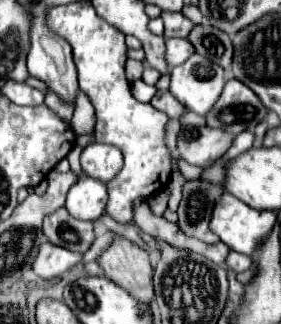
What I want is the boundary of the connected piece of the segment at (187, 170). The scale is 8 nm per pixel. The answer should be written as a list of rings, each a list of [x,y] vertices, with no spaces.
[[[178,160],[178,170],[180,170],[180,174],[182,174],[186,180],[190,180],[190,178],[198,178],[198,176],[202,174],[202,168],[192,166],[192,164],[184,162],[184,160]]]

